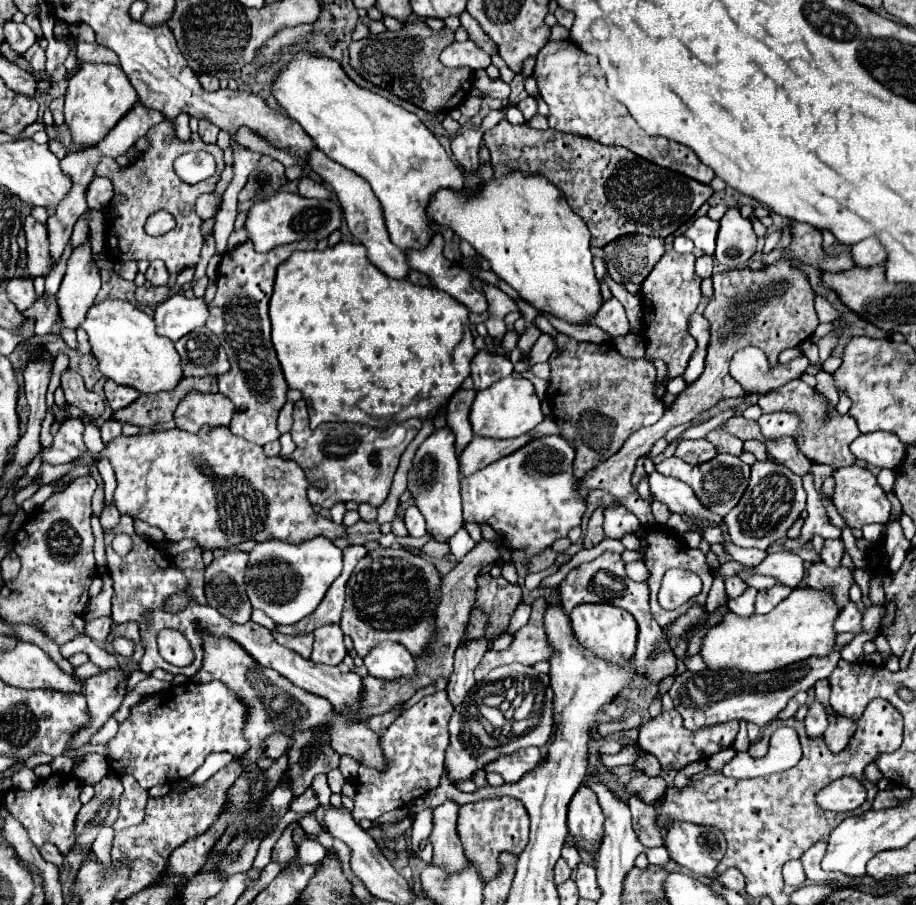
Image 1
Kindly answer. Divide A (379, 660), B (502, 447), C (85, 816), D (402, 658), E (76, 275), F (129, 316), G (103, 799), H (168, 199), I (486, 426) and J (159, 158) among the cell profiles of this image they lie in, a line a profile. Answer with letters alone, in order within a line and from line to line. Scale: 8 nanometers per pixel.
A D
B
C G
E
F
H J
I

